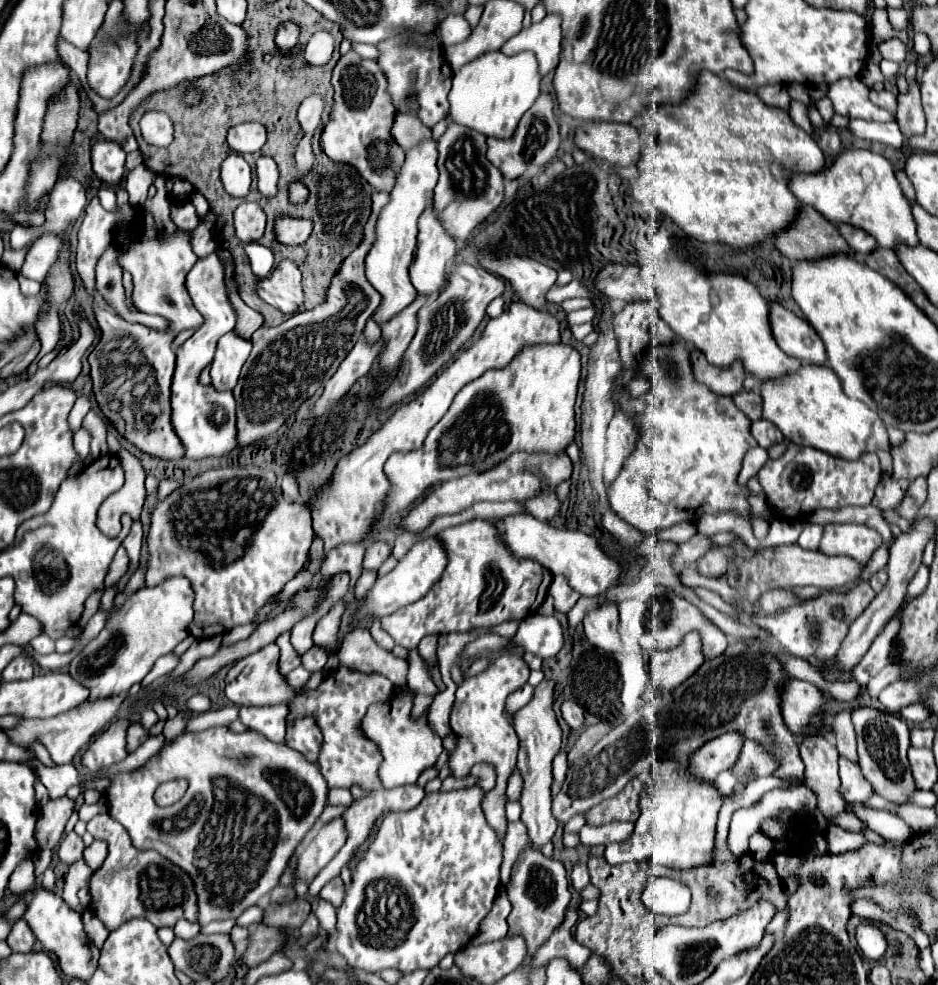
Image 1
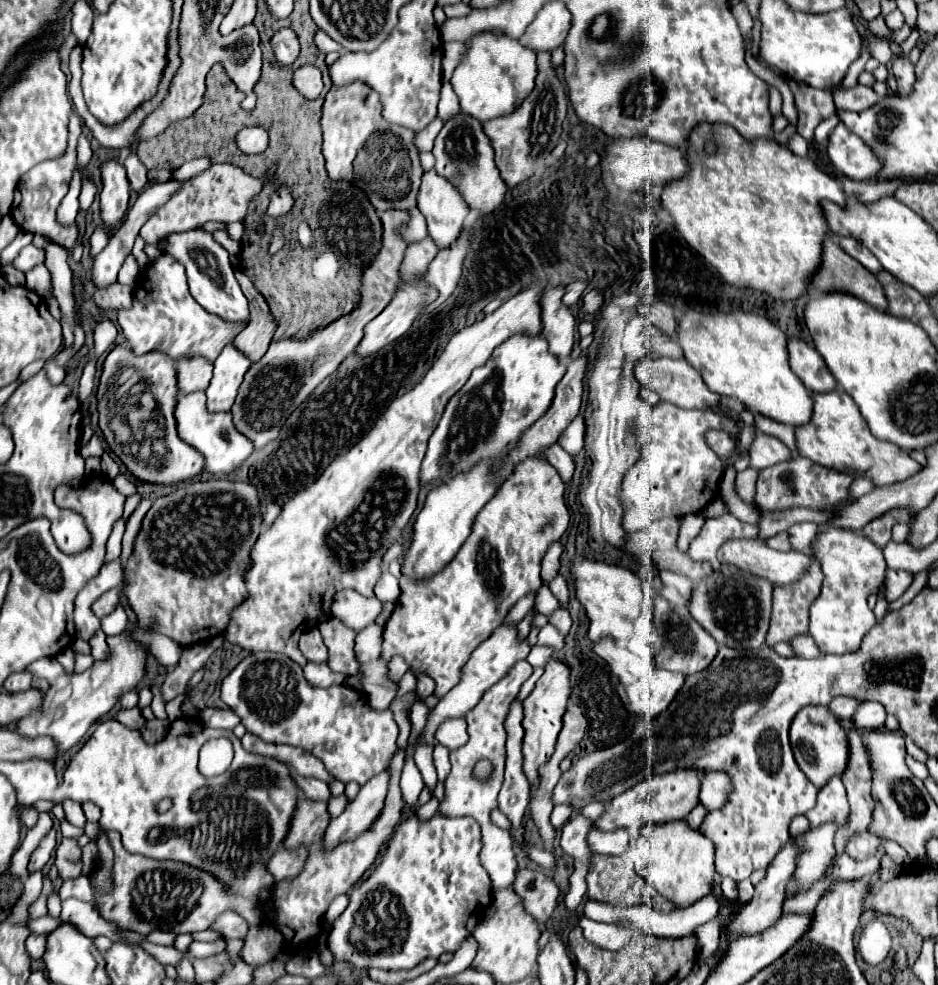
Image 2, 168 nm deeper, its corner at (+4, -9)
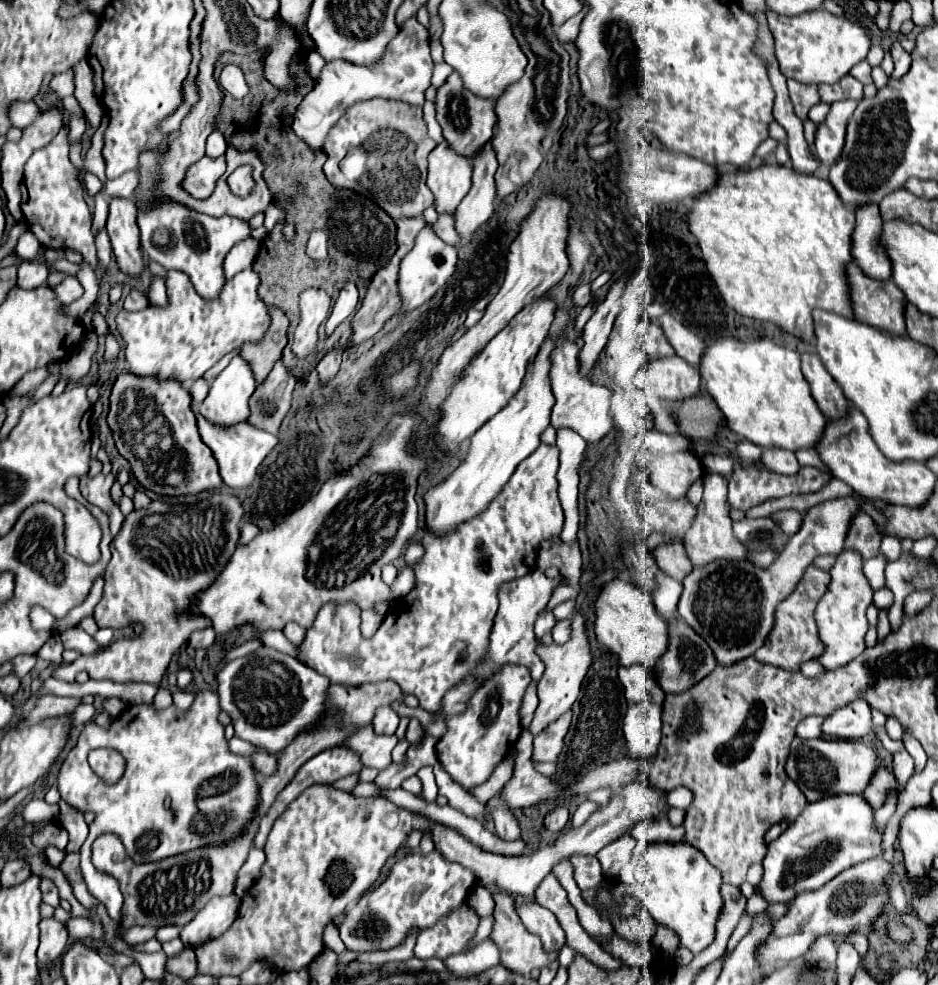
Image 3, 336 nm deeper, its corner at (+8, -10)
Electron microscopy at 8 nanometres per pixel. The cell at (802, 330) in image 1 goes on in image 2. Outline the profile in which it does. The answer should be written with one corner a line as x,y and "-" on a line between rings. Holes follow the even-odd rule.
790,339
788,353
790,353
792,371
802,379
802,383
812,393
828,393
836,389
830,369
826,367
824,359
814,347
810,347
800,339

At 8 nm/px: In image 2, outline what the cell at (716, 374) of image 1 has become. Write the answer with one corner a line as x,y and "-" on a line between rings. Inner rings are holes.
648,355
634,365
634,377
640,381
640,385
656,391
660,395
660,399
670,401
684,409
708,409
720,401
720,395
712,393
704,385
704,381
700,379
700,373
694,367
690,367
690,363
686,359
670,359
670,357
654,357
652,359

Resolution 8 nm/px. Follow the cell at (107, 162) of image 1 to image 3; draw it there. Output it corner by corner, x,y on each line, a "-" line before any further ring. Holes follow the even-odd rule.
112,198
108,206
106,230
112,242
112,252
122,272
140,274
144,258
140,250
140,230
136,228
138,210
132,200

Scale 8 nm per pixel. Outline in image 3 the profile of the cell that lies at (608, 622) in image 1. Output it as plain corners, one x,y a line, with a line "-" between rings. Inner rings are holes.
642,664
634,666
620,666
618,668
618,678
626,690
626,700
628,702
640,702
648,698
646,682
648,682
648,670

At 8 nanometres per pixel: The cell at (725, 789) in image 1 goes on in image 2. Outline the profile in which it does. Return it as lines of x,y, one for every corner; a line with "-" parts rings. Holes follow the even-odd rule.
698,805
698,807
694,807
690,813
688,813
688,827
694,827
694,829
698,829
700,827
700,823
702,823
702,819
706,817
706,809
702,807
702,805

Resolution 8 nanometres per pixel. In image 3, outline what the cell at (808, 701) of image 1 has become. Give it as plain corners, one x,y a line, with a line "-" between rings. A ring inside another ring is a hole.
796,736
790,746
786,772
804,792
808,802
814,802
832,794
860,794
868,786
868,780
880,762
882,760
876,756
876,752
860,740
804,740

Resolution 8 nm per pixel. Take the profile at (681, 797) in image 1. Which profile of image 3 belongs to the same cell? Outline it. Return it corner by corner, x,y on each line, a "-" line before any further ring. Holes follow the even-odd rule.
686,840
652,842
646,846
642,856
646,866
640,870
640,876
646,876
646,882
650,884
644,906
656,922
672,928
680,936
680,946
688,948
692,954
700,954
714,940
714,924
722,904
720,872
716,872
706,856

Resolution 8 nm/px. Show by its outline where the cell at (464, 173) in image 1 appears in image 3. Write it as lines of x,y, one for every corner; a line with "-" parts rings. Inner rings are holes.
456,72
446,80
446,84
442,88
438,88
436,112
438,112
436,118
438,118
438,124
442,126
444,140
448,142
448,146
454,152
464,156
466,160
474,160
476,154
484,148
484,144
490,142
494,136
494,124
496,124
494,102
472,96
472,92
468,92
460,84
460,76
456,76

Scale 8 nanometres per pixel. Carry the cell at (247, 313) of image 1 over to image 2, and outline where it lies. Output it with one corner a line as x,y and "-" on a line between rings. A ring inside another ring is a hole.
254,287
254,301
250,301
250,321
242,333
236,335
232,341
252,363
260,361
262,355
268,351
272,337
276,331
274,317
266,299

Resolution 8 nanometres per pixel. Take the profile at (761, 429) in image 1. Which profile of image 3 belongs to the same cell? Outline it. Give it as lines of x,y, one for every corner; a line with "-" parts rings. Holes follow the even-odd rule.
764,448
762,450
762,464
778,474
796,474
800,470
800,464
794,456
794,452
788,452
784,448

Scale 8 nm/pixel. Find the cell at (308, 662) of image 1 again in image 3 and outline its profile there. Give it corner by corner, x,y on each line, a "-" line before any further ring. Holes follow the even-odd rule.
286,624
286,628
284,628
284,636
292,642
292,644
302,644
304,642
304,636
306,636
306,630
304,628
300,628
298,624

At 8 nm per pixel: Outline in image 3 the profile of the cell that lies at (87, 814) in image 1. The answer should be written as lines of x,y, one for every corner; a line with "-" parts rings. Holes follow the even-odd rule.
60,800
58,806
60,806
60,824
64,830
70,832
70,842
66,846
66,852
78,852
88,836
88,824
84,822
84,814
78,808
66,804
64,800

